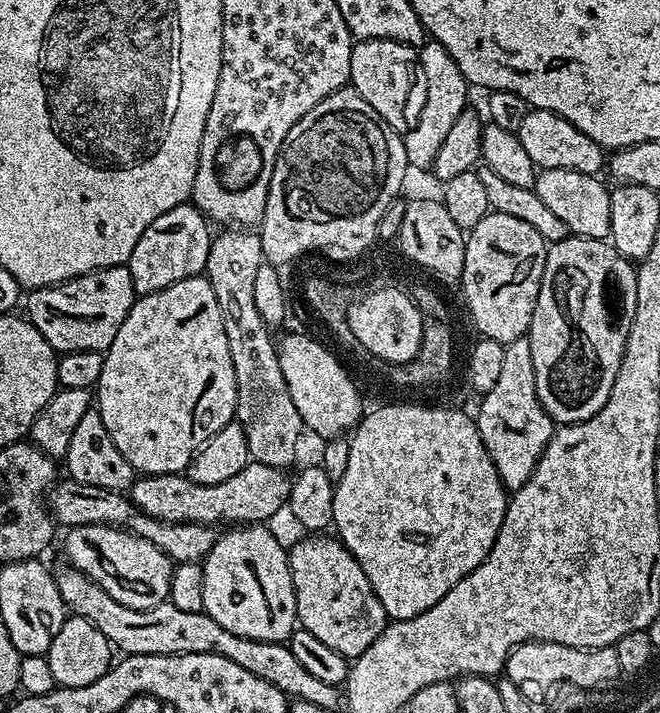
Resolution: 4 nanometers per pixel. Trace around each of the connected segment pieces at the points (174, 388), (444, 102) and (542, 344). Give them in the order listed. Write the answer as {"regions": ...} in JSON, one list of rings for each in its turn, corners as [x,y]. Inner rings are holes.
{"regions":[[[[207,275],[191,276],[182,282],[174,282],[174,286],[166,286],[157,292],[141,296],[132,303],[130,314],[126,314],[126,322],[118,326],[118,334],[114,334],[114,342],[110,342],[104,353],[102,374],[94,389],[94,408],[102,418],[102,426],[106,426],[114,446],[118,446],[122,458],[130,462],[137,473],[149,476],[166,476],[180,474],[191,464],[193,456],[200,447],[222,426],[233,423],[236,415],[236,379],[234,378],[234,362],[230,358],[230,346],[226,346],[226,330],[222,322],[222,310],[218,310],[218,298],[214,298],[214,286]]],[[[429,39],[418,52],[418,72],[424,75],[424,105],[420,108],[420,117],[403,133],[402,139],[406,146],[406,158],[413,169],[431,169],[438,150],[446,138],[450,126],[454,126],[454,118],[469,107],[468,79],[458,70],[458,62],[446,54],[446,46],[436,40]],[[416,124],[416,125],[415,125]]],[[[569,234],[549,247],[548,261],[526,335],[530,342],[530,355],[534,357],[534,382],[538,386],[538,398],[557,425],[588,420],[598,414],[602,406],[606,406],[606,398],[610,398],[614,378],[618,378],[624,357],[630,322],[634,322],[634,302],[638,302],[636,268],[633,261],[618,254],[607,239],[591,240]]]]}

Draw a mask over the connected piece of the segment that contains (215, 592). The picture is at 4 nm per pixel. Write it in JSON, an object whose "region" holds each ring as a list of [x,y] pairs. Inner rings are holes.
{"region":[[[253,522],[247,526],[233,527],[225,536],[224,533],[217,535],[216,545],[209,550],[202,563],[204,611],[210,618],[214,618],[214,622],[218,622],[218,626],[230,630],[230,634],[251,640],[265,640],[271,644],[287,641],[297,631],[296,595],[288,565],[288,552],[268,526]]]}

